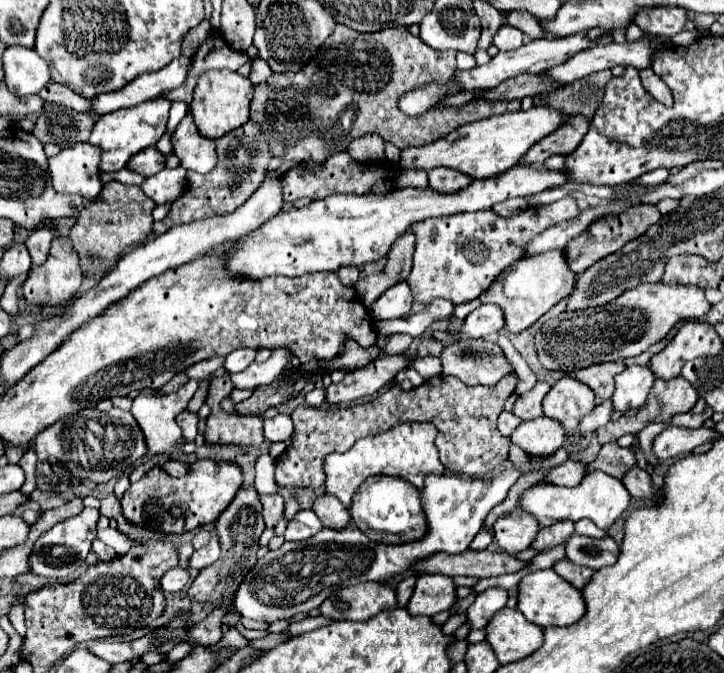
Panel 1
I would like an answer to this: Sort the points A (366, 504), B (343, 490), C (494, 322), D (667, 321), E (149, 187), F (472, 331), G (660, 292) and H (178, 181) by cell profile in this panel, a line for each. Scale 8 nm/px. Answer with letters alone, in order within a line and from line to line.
A
B
C F
D G
E H

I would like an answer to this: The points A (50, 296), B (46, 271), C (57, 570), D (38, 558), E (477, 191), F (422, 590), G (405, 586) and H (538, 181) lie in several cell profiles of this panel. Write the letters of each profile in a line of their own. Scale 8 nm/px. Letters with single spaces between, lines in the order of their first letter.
A B
C D
E H
F
G

